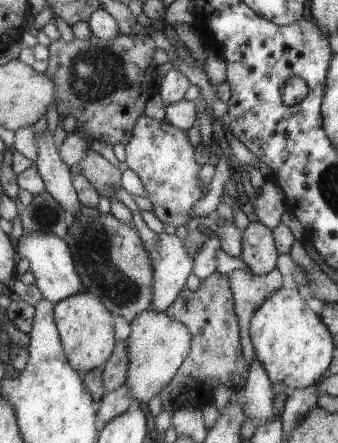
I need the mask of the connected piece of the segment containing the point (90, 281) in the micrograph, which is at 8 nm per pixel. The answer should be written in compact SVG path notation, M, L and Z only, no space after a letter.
M82 205L80 214L70 224L64 239L70 247L76 272L84 288L99 298L100 302L103 302L115 317L121 316L124 320L132 322L144 310L150 309L154 270L152 270L151 258L148 258L147 250L144 248L143 239L140 238L139 231L135 227L120 222L120 219L114 218L112 213L102 214L98 209Z

